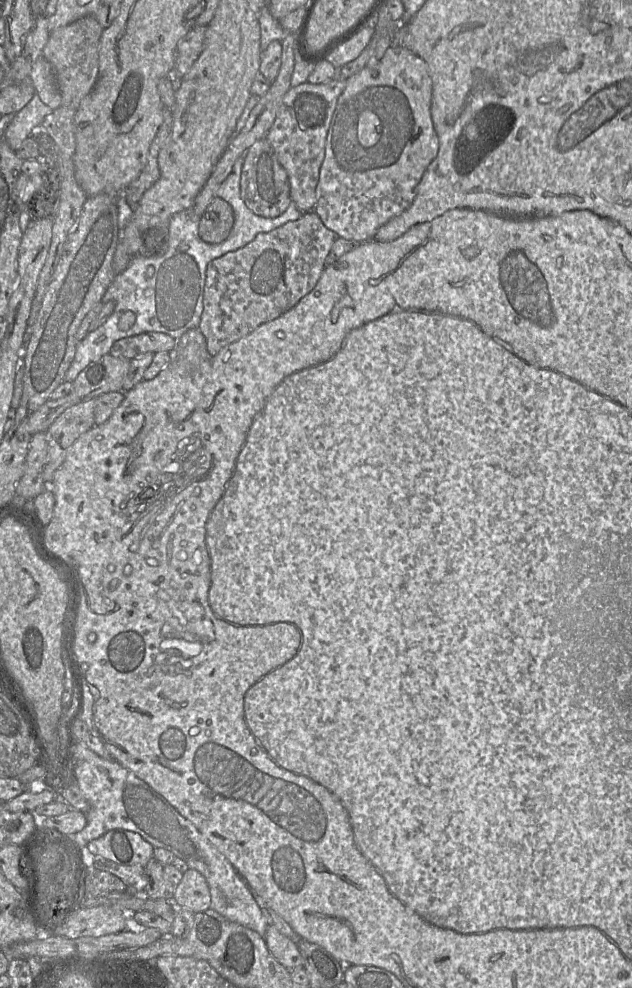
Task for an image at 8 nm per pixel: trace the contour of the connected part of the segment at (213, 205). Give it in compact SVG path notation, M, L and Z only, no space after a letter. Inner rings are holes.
M215 195L200 216L198 235L208 244L218 244L228 238L233 224L231 205Z

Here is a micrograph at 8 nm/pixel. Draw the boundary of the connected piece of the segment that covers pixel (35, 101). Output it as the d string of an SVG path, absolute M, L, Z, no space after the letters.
M35 93L28 104L15 114L4 132L3 139L12 150L18 150L26 138L41 129L42 121L51 112L52 109Z

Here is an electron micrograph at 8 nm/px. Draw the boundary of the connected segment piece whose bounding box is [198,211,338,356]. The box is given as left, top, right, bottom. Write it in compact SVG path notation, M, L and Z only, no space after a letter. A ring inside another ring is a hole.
M309 211L295 221L270 232L259 233L246 246L212 260L206 270L203 312L198 326L206 339L208 353L216 355L223 347L247 336L261 324L278 318L295 306L317 284L337 237L314 211Z

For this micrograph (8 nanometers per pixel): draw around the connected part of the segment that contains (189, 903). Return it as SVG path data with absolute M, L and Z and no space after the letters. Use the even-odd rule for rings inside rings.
M191 868L182 875L174 891L173 904L178 909L187 909L195 914L209 909L211 895L205 877Z

